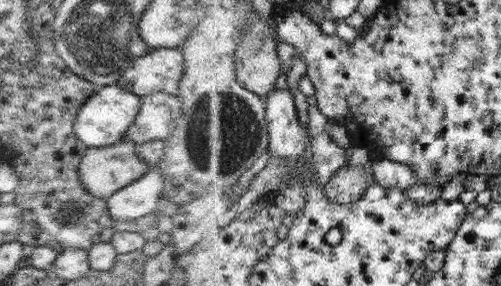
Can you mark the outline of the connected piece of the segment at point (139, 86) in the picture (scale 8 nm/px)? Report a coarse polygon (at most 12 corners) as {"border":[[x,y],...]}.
{"border":[[179,47],[147,50],[118,85],[140,98],[178,96]]}

